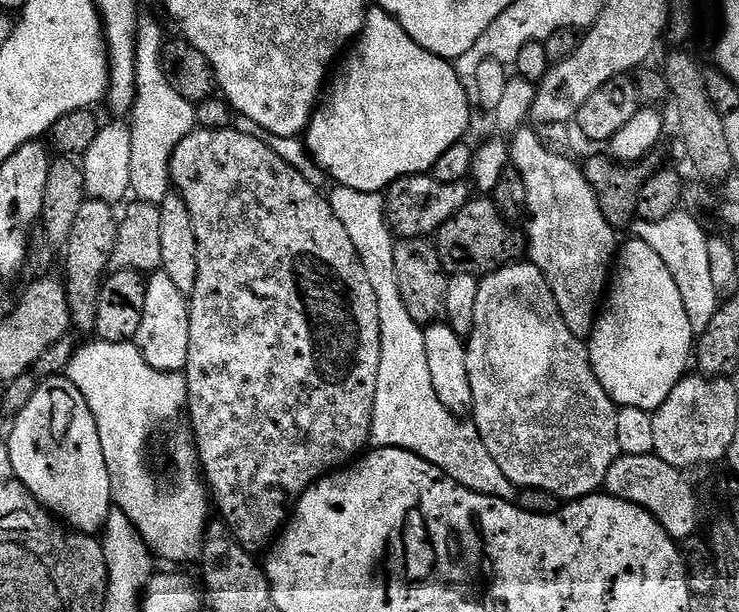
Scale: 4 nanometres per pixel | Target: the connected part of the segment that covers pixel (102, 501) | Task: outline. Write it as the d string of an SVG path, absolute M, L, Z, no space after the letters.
M67 375L49 376L36 386L34 398L11 421L12 433L8 436L8 460L12 463L11 475L26 486L36 501L59 518L67 527L96 534L108 522L108 515L114 510L110 494L110 474L106 470L106 458L102 454L102 438L98 438L98 426L82 390L70 382Z

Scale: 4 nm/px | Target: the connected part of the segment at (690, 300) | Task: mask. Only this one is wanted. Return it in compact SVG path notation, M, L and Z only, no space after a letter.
M675 210L661 220L645 220L638 224L635 239L646 242L646 246L652 247L658 258L666 262L666 270L670 270L670 274L674 274L674 282L678 282L682 303L686 306L686 318L690 318L693 333L704 332L722 303L710 275L709 233L704 233L701 221L685 210Z

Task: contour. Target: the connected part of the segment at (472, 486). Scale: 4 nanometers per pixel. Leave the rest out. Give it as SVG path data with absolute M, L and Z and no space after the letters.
M339 186L333 187L333 192L330 192L330 203L332 205L332 209L334 210L334 214L338 218L338 222L342 222L342 226L346 226L346 234L350 234L350 242L354 242L354 250L358 250L358 258L362 258L362 266L366 266L366 275L370 277L370 286L374 286L374 298L378 298L378 322L380 323L380 361L378 362L378 376L376 378L376 389L374 390L374 404L372 406L372 434L370 437L371 443L375 445L377 448L405 448L407 452L413 452L414 454L418 454L423 460L429 460L431 464L434 466L438 466L441 470L443 470L448 477L452 480L457 480L462 486L466 486L470 490L474 490L478 494L486 494L487 496L493 496L494 498L498 498L499 500L511 501L513 497L517 495L518 489L516 485L510 482L510 478L506 478L506 474L502 474L502 470L498 466L498 462L494 462L494 458L490 454L490 450L486 450L486 446L482 442L482 438L478 434L478 430L476 429L475 423L469 422L467 419L461 418L457 413L451 412L451 410L447 409L446 406L442 404L438 400L438 396L435 393L434 385L430 378L430 369L429 363L426 360L426 342L424 341L424 331L425 329L418 323L414 318L410 318L410 310L406 310L406 302L402 302L402 290L398 290L398 274L394 274L394 246L396 245L396 240L394 239L394 232L388 226L388 218L386 215L386 200L381 193L378 192L367 192L366 190L354 190L353 188L341 188Z

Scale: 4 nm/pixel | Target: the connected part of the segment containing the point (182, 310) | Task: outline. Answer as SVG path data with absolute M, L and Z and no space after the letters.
M157 270L146 280L146 306L142 310L142 324L134 343L139 346L141 354L150 366L159 372L180 374L188 367L190 350L190 300L185 292L174 286L173 279L163 270Z

